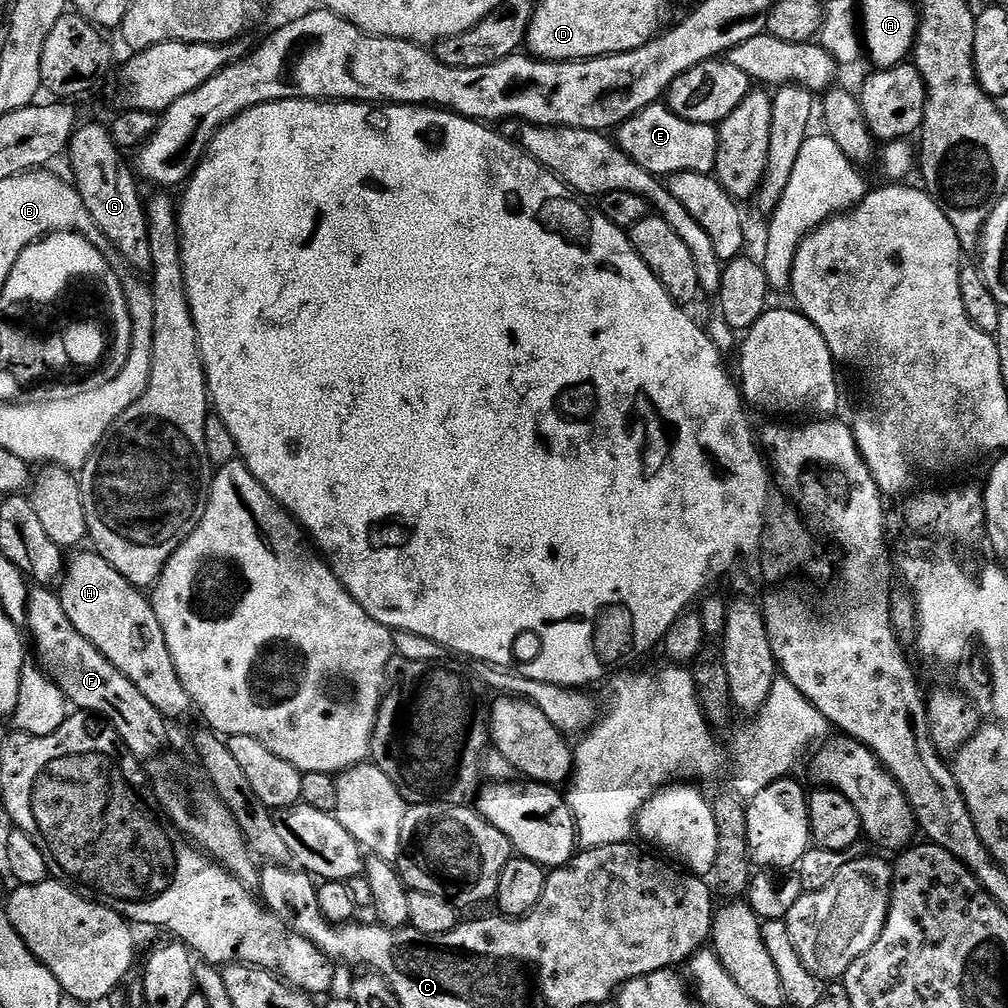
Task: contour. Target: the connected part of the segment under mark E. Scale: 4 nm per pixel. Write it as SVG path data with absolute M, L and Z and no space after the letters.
M667 103L650 104L634 114L618 128L614 139L625 154L642 170L661 178L671 178L679 172L712 174L718 158L718 131L713 125L688 121L673 112Z

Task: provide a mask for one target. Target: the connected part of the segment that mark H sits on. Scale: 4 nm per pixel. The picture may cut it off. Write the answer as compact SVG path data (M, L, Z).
M92 550L67 561L66 571L58 584L59 588L58 603L62 606L66 618L74 622L78 634L86 637L131 684L136 686L142 692L142 698L150 702L150 706L154 706L164 718L184 716L188 708L190 712L193 707L192 699L188 697L178 678L176 667L170 658L170 650L166 646L166 638L162 634L162 626L154 614L149 597L143 591L130 583L108 560Z

